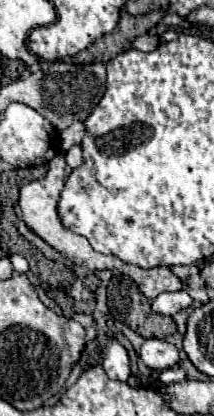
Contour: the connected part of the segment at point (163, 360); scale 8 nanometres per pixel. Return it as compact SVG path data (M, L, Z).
M147 339L141 347L139 357L149 369L163 371L163 369L169 369L169 367L177 365L179 351L163 339Z

